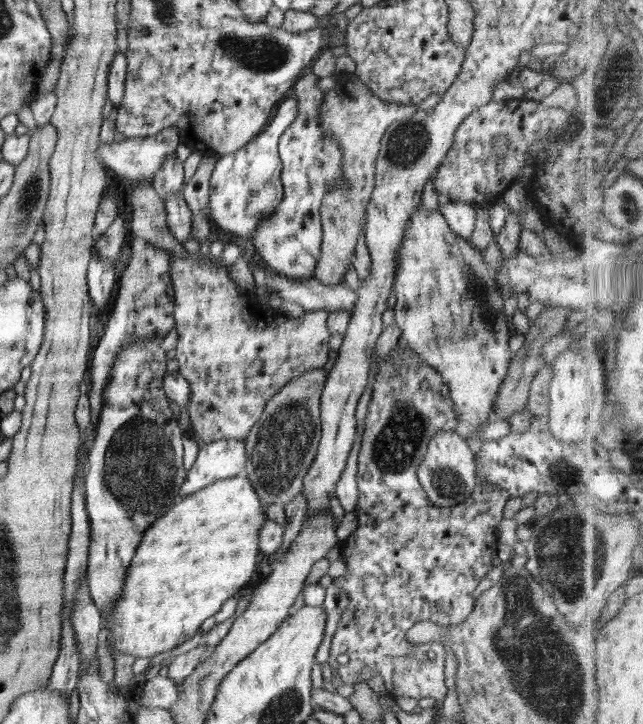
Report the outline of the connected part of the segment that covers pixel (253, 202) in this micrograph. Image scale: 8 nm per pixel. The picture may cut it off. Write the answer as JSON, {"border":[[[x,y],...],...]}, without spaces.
{"border":[[[287,97],[273,111],[264,130],[246,146],[219,156],[210,178],[210,220],[224,232],[235,236],[252,236],[260,219],[268,217],[283,199],[281,182],[282,163],[279,157],[279,140],[298,114],[298,99]]]}

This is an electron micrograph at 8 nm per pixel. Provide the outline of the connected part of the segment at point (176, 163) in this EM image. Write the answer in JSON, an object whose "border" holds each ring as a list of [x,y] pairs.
{"border":[[[172,151],[170,155],[166,155],[152,179],[154,189],[162,200],[164,197],[179,194],[184,184],[184,163],[178,159],[176,152]]]}

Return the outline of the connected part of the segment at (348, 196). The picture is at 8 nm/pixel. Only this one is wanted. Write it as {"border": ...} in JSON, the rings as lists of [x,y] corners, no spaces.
{"border":[[[355,73],[336,74],[334,90],[323,94],[324,100],[320,106],[322,129],[326,129],[326,133],[332,133],[332,139],[342,147],[344,184],[330,188],[320,204],[322,246],[314,276],[325,286],[340,286],[346,270],[352,266],[358,236],[366,230],[366,207],[374,191],[376,157],[380,151],[382,135],[398,119],[411,117],[420,109],[415,105],[389,103],[378,98]]]}

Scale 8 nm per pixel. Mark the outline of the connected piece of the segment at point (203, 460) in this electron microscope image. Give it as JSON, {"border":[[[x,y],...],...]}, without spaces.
{"border":[[[218,440],[199,450],[194,465],[185,473],[178,491],[179,500],[190,496],[214,482],[234,478],[244,473],[246,464],[245,440]]]}

